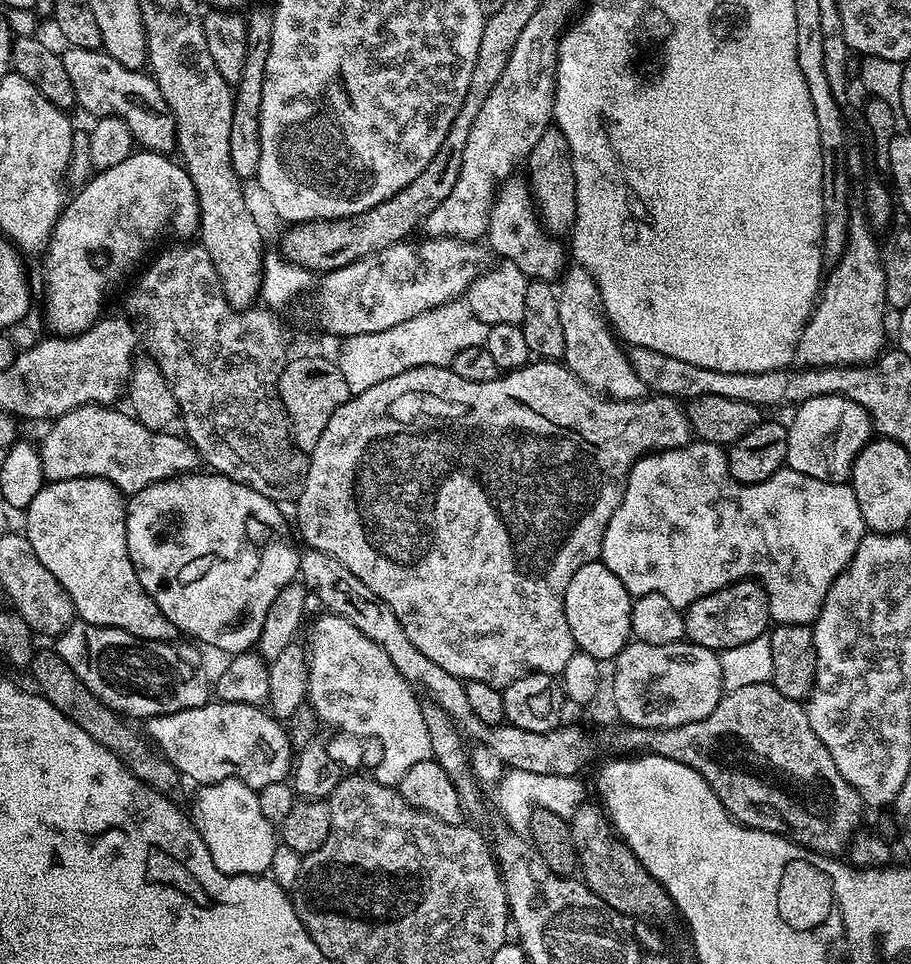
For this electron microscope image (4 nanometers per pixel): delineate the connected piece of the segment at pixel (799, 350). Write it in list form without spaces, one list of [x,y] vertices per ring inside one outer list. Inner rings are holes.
[[[856,210],[849,218],[848,245],[837,264],[831,267],[823,281],[818,299],[811,309],[808,323],[805,324],[796,347],[795,363],[802,368],[829,368],[839,364],[870,364],[881,352],[884,344],[884,312],[886,313],[886,274],[880,263],[881,245],[868,217]]]

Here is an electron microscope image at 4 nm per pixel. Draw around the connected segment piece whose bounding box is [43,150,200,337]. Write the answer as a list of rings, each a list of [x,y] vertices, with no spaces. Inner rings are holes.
[[[147,150],[133,151],[124,161],[116,166],[112,166],[106,170],[97,171],[92,178],[79,189],[74,198],[65,205],[64,211],[61,212],[59,219],[56,220],[55,229],[48,242],[48,246],[44,252],[44,306],[48,310],[46,312],[46,324],[53,328],[51,330],[57,337],[76,336],[80,332],[84,332],[91,327],[96,321],[100,320],[104,311],[104,295],[108,292],[108,287],[111,284],[119,282],[123,276],[128,276],[132,271],[135,273],[141,267],[140,262],[145,258],[154,244],[161,238],[165,230],[172,229],[174,233],[180,236],[186,236],[191,231],[199,229],[200,207],[197,204],[197,194],[194,190],[193,180],[190,178],[183,165],[178,163],[173,157],[161,152],[153,152]]]

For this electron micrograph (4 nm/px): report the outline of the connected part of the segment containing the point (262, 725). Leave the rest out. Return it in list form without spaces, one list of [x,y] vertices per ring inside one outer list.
[[[209,702],[191,708],[190,710],[178,710],[171,712],[165,716],[150,716],[147,717],[146,724],[148,724],[148,732],[146,736],[149,741],[158,749],[159,755],[164,759],[169,760],[174,765],[181,777],[196,780],[197,785],[213,784],[214,782],[222,782],[223,780],[241,780],[246,786],[259,790],[271,783],[282,783],[289,779],[290,773],[293,771],[294,765],[294,749],[290,741],[288,741],[287,727],[281,721],[277,720],[275,716],[269,714],[263,707],[254,704],[225,704],[223,702]]]

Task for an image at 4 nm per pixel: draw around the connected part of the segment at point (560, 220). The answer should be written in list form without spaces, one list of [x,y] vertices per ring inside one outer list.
[[[555,124],[548,127],[528,156],[527,167],[530,166],[528,180],[532,189],[537,215],[545,229],[555,236],[569,233],[577,216],[577,183],[574,179],[573,156],[569,143]]]

